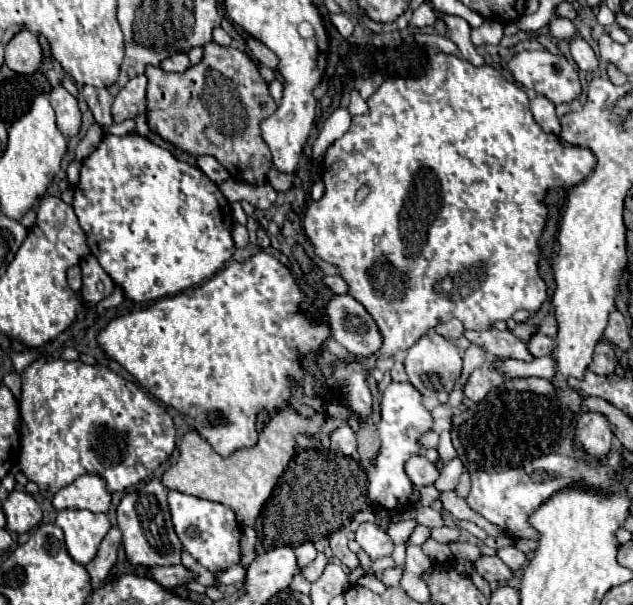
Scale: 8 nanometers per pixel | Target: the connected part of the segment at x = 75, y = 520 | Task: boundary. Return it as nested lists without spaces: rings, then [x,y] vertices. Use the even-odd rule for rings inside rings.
[[[60,510],[56,516],[56,526],[62,528],[66,536],[66,548],[78,564],[88,564],[110,530],[110,520],[106,514],[92,514],[88,510]]]

